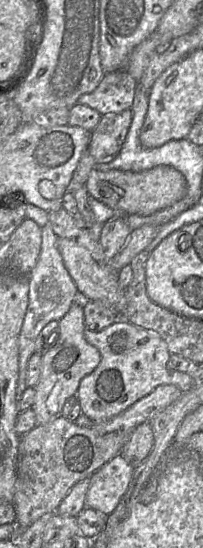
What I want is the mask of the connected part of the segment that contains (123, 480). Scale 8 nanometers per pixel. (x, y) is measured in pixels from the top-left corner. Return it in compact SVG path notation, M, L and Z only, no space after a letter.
M116 455L90 477L86 507L110 515L123 499L133 478L134 468Z

